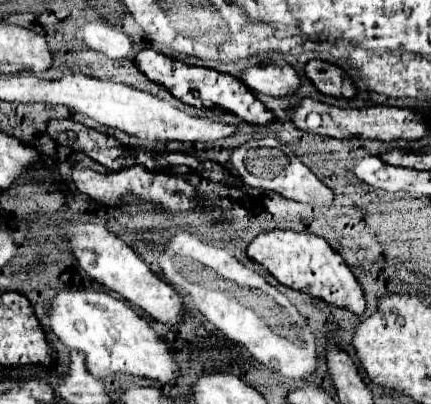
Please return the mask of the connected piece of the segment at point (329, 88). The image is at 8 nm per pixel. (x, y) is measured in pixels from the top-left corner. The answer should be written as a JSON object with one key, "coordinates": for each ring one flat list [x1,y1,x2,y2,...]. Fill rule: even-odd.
{"coordinates":[[310,60,304,66,306,76,312,80,312,84,328,96,344,96,344,98,352,98,356,94,356,88,350,80,350,76,340,68,334,66,330,62,324,60]]}

